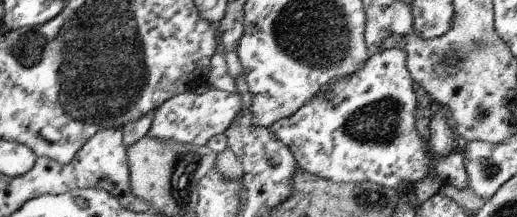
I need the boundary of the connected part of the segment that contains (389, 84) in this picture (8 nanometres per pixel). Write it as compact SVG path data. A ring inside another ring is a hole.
M399 47L387 49L374 54L367 63L337 81L327 91L317 93L311 101L301 105L295 115L283 117L269 127L277 135L277 139L293 153L300 169L317 175L321 179L329 179L335 183L363 183L369 181L395 191L401 191L405 185L415 185L427 175L439 175L443 186L456 189L468 187L468 177L463 155L456 151L433 159L429 153L429 145L425 143L415 127L416 121L416 85L407 71L407 53Z

